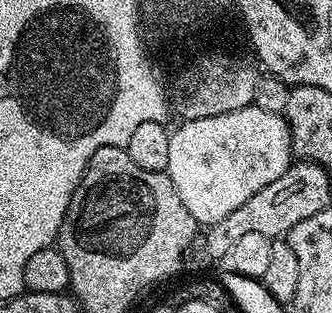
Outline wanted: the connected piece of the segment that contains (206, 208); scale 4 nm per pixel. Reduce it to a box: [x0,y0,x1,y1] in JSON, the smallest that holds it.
[166,105,292,225]

